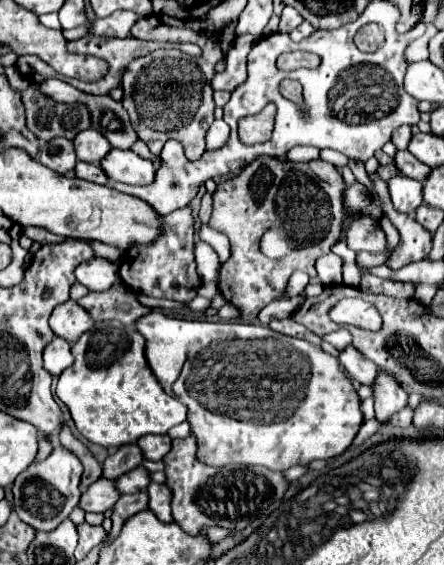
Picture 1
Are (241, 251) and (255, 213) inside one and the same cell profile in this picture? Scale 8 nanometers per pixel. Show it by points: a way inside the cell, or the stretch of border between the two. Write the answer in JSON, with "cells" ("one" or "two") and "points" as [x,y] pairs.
{"cells":"one","points":[[245,232]]}

